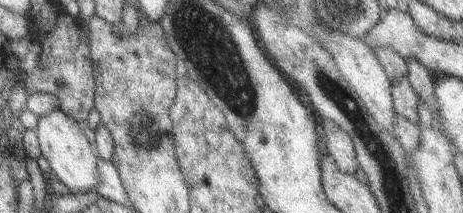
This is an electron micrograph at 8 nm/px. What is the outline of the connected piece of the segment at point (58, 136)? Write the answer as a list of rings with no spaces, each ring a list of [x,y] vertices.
[[[52,109],[48,114],[37,117],[36,140],[41,157],[47,162],[49,177],[68,188],[68,192],[91,191],[98,180],[96,173],[96,151],[83,133],[83,125],[64,114],[60,109]]]

